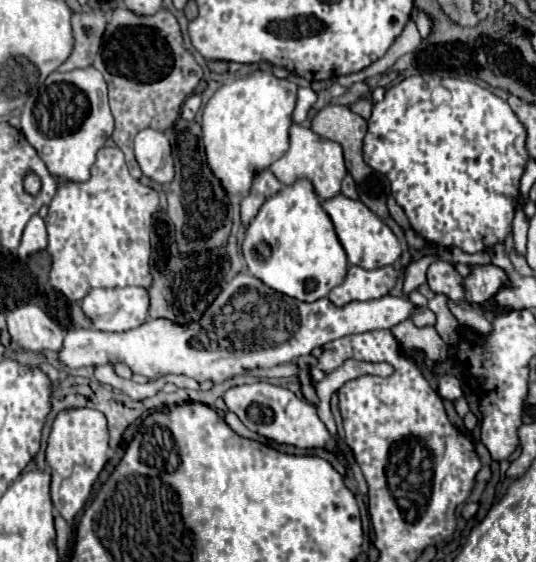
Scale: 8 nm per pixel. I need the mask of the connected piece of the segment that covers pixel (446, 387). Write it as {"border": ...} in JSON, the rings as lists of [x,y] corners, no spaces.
{"border":[[[442,376],[438,380],[438,396],[450,402],[456,402],[462,396],[462,386],[456,376]]]}

